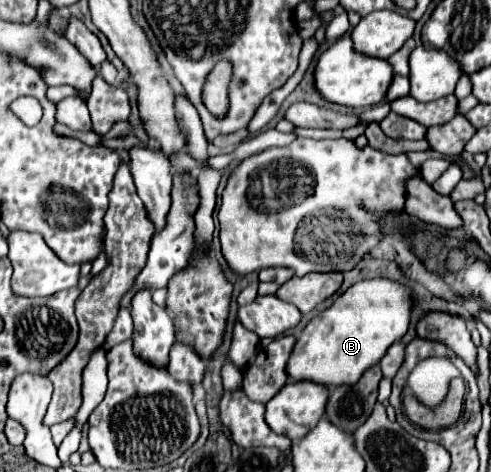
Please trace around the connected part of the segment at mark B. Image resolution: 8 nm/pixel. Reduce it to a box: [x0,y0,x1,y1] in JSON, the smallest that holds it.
[286,277,412,387]

